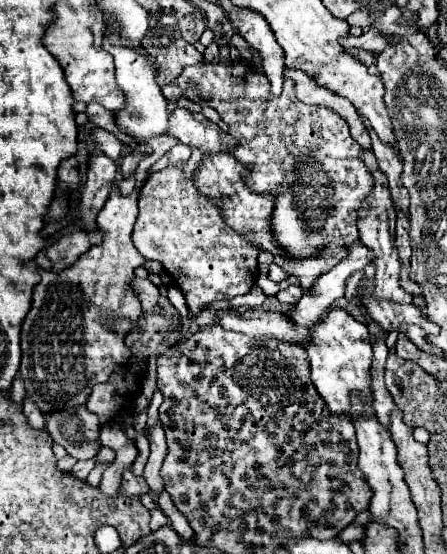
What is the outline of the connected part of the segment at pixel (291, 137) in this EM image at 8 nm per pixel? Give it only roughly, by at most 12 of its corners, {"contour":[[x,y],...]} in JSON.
{"contour":[[245,61],[185,67],[275,195],[287,259],[359,239],[373,191],[341,115]]}

